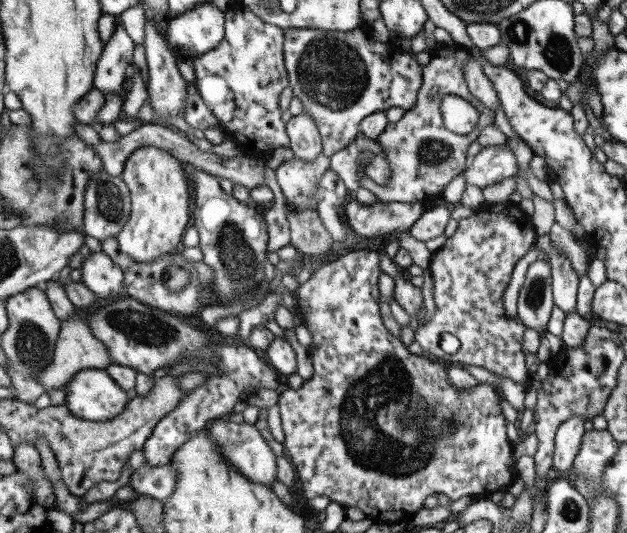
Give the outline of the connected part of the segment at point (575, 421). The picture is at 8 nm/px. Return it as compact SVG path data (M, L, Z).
M570 417L568 421L562 422L557 427L552 440L552 470L564 472L564 470L571 468L580 444L581 435L585 432L583 428L585 421L586 419L580 417Z

